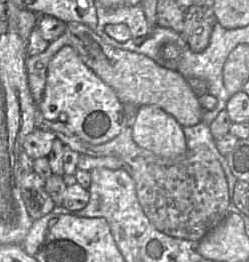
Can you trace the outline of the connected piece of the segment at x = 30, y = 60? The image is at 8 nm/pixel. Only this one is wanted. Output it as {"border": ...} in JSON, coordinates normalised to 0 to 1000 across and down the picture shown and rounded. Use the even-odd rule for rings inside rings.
{"border":[[[257,122],[221,153],[197,160],[181,195],[141,214],[112,214],[108,221],[112,321],[149,397],[177,359],[193,244],[209,218],[261,172],[277,172],[277,145]]]}

